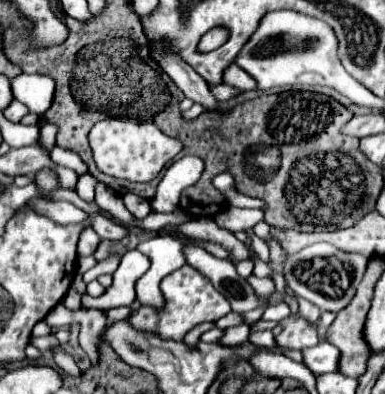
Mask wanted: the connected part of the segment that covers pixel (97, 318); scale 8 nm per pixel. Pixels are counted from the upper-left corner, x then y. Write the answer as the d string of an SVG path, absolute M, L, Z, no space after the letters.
M58 304L52 310L52 316L62 316L58 322L58 326L66 326L72 322L78 322L82 326L80 330L80 346L82 350L88 354L90 362L96 366L96 362L100 362L100 344L104 342L104 330L108 326L106 316L100 310L78 310L72 312L68 310L64 304Z

